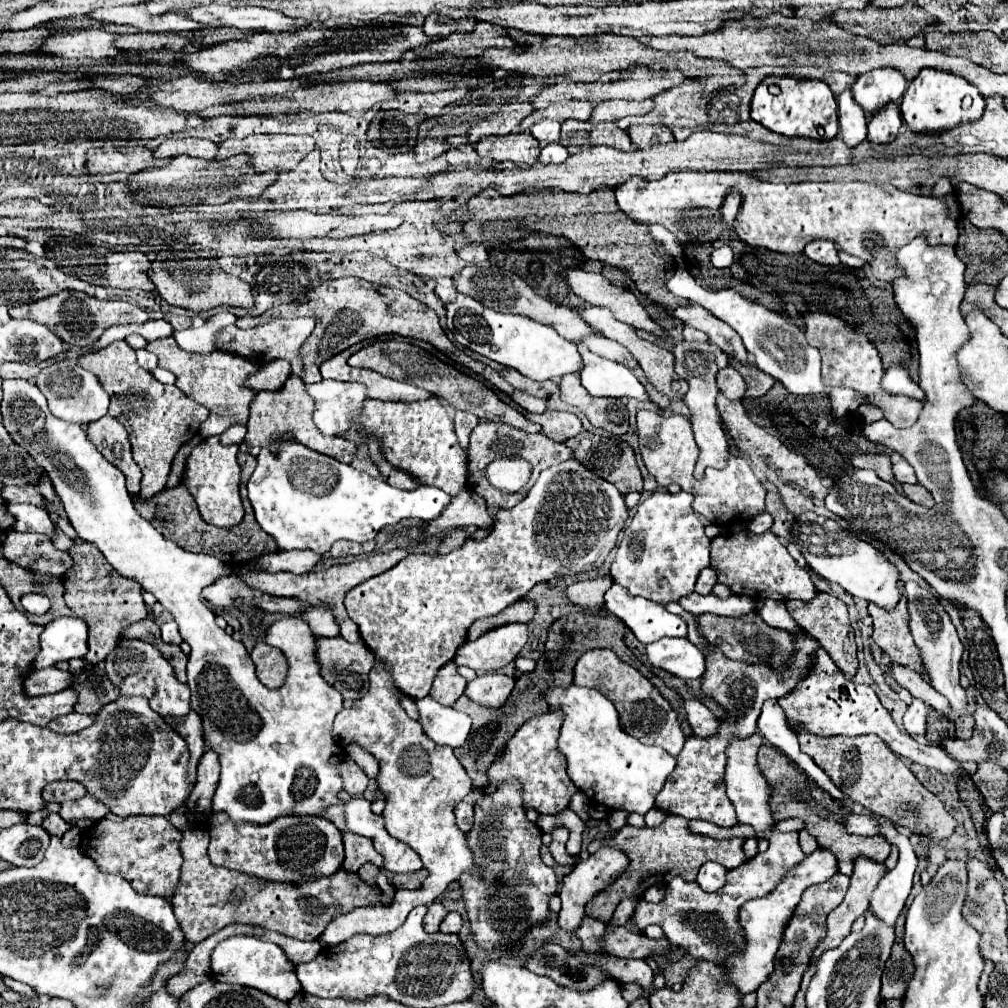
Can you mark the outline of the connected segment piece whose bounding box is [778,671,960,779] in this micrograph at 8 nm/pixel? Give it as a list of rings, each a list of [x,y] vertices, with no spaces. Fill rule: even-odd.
[[[812,673],[804,681],[796,685],[796,689],[788,695],[778,699],[780,707],[786,713],[788,725],[796,733],[812,733],[820,737],[832,737],[832,735],[878,735],[896,755],[906,757],[914,763],[920,763],[924,767],[932,767],[942,771],[944,775],[950,775],[958,779],[960,763],[946,755],[936,745],[930,743],[918,743],[908,733],[902,733],[896,723],[892,721],[890,713],[882,707],[880,699],[876,697],[874,689],[868,685],[858,685],[844,677],[844,673]]]

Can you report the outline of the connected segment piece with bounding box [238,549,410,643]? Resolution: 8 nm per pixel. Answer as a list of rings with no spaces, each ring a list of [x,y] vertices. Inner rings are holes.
[[[394,549],[394,551],[388,551],[388,553],[380,553],[380,555],[372,555],[368,559],[360,559],[360,561],[354,561],[354,563],[346,563],[346,565],[334,565],[330,569],[322,569],[322,571],[310,571],[310,573],[304,573],[304,575],[294,575],[294,573],[266,573],[266,571],[244,571],[244,573],[238,573],[240,579],[252,587],[252,589],[258,589],[262,593],[268,593],[268,595],[276,595],[276,597],[296,597],[308,605],[320,605],[320,607],[326,607],[332,611],[336,623],[340,625],[340,635],[350,641],[350,643],[356,643],[360,641],[360,633],[358,633],[358,625],[348,619],[348,613],[344,611],[344,595],[364,583],[366,579],[370,577],[376,577],[388,569],[392,569],[394,565],[398,565],[406,555],[410,555],[410,549]]]

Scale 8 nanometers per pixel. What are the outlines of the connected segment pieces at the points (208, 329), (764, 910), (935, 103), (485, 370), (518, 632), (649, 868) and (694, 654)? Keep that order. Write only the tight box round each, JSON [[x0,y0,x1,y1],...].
[[174,311,236,355],[724,847,838,995],[900,69,984,133],[300,277,546,413],[456,623,528,671],[586,815,746,923],[646,637,706,679]]

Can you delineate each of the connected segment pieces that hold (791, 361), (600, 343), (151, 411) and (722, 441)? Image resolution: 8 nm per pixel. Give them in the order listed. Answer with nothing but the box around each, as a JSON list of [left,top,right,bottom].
[[668,269,828,395],[578,335,640,369],[78,341,210,499],[672,341,728,479]]

